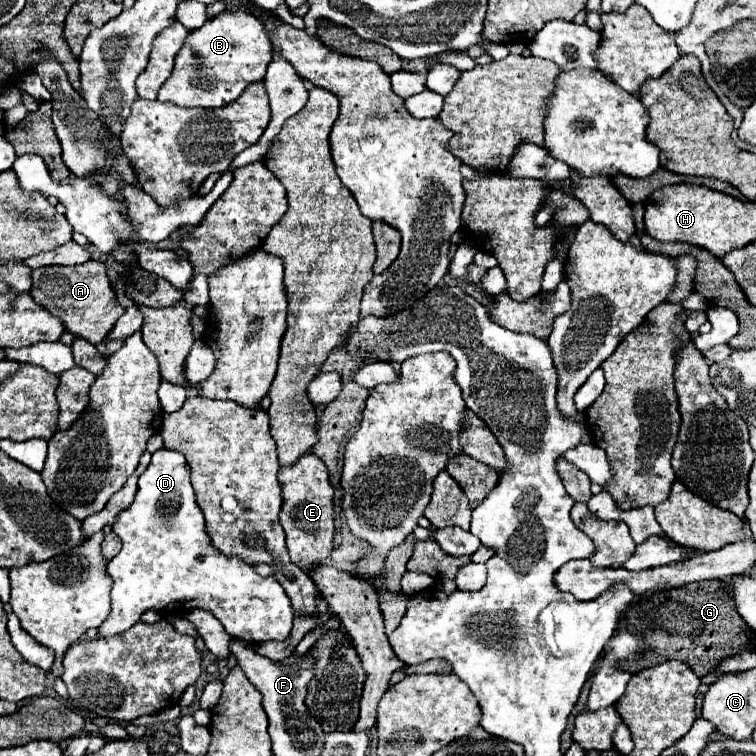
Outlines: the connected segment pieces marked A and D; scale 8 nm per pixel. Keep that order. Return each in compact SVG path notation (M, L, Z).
M88 260L78 266L46 266L32 270L32 290L30 296L44 306L50 314L58 316L66 330L92 342L102 344L108 340L108 330L124 314L124 308L116 300L116 294L110 286L106 266L98 260Z
M160 448L152 454L152 462L140 474L136 500L118 516L112 530L122 540L122 550L106 564L106 574L112 578L112 612L110 618L98 628L98 638L126 632L140 622L142 614L148 610L164 612L192 608L212 612L232 638L244 638L250 644L260 644L266 640L282 642L290 636L294 610L276 578L264 578L254 570L254 566L212 550L208 534L204 534L204 516L196 504L194 488L190 484L190 466L180 452Z

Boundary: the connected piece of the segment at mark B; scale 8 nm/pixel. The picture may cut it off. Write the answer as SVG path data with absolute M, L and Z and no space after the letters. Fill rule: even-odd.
M240 8L224 10L210 18L202 28L192 30L176 56L172 76L158 92L158 100L184 108L220 108L234 102L242 90L264 78L264 70L272 60L272 42L260 18ZM192 78L208 80L194 84Z

